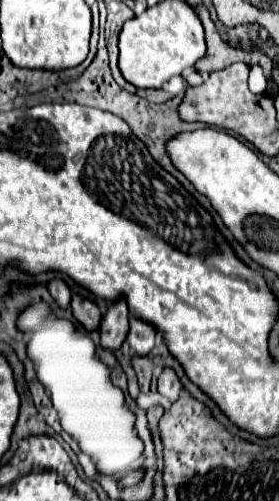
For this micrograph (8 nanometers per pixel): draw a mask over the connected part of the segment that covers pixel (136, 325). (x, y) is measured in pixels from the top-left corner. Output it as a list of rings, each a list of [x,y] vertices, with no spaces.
[[[132,318],[126,342],[130,344],[130,350],[134,356],[148,356],[156,342],[156,330],[154,330],[154,326],[150,326],[138,318]]]

